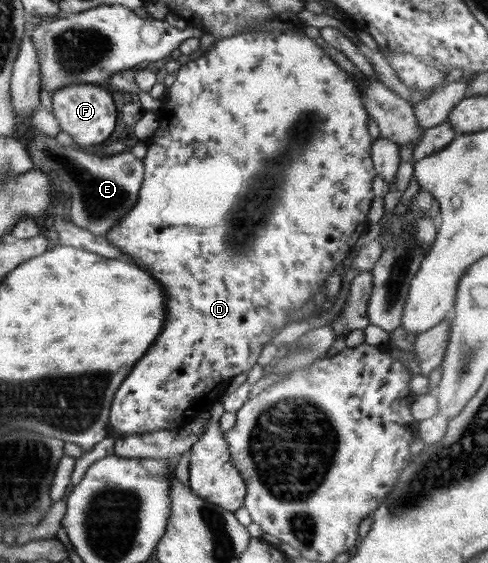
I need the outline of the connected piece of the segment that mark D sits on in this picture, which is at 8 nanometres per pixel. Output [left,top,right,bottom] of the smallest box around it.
[105,24,378,439]

